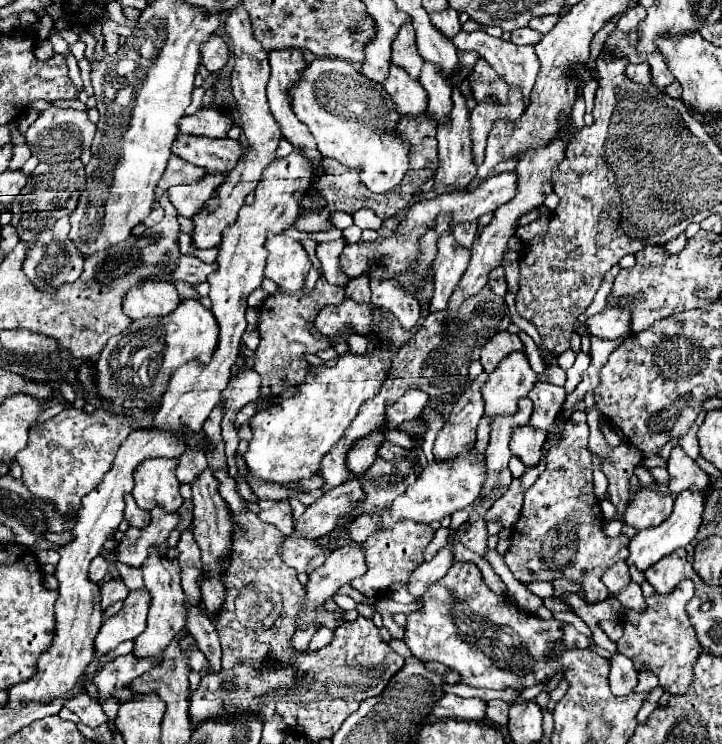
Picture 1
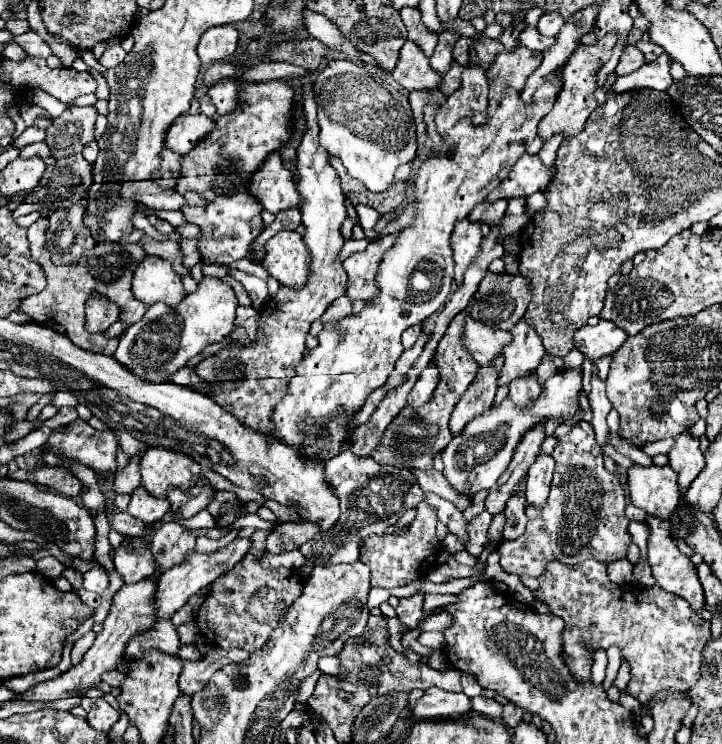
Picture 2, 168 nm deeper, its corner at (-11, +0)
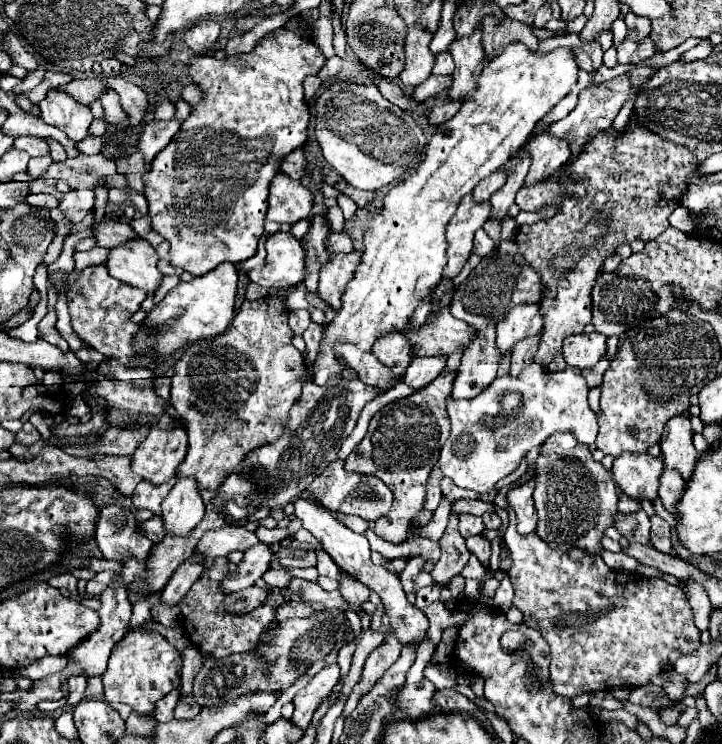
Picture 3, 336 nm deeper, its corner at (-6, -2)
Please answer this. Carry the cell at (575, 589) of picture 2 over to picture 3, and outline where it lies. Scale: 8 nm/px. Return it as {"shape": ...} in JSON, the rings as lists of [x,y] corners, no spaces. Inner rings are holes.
{"shape":[[[507,506],[507,512],[509,526],[503,538],[513,558],[511,572],[507,572],[515,588],[513,606],[525,614],[523,622],[537,628],[551,646],[551,684],[557,694],[575,698],[583,692],[645,686],[663,670],[671,652],[679,650],[681,654],[691,654],[701,646],[701,632],[693,622],[693,610],[679,586],[633,572],[615,574],[601,556],[591,556],[587,552],[571,550],[569,554],[563,554],[559,550],[551,550],[535,532],[519,536],[519,532],[515,532],[517,520],[513,508]]]}

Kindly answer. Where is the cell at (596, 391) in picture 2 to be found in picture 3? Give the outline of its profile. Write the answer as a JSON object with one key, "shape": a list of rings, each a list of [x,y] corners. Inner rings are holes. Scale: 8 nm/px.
{"shape":[[[603,356],[603,358],[599,360],[599,364],[595,364],[591,370],[583,370],[583,372],[581,372],[581,374],[583,374],[583,378],[587,380],[587,386],[589,386],[589,388],[601,386],[601,378],[603,378],[603,374],[605,374],[607,366],[609,366],[609,360]]]}

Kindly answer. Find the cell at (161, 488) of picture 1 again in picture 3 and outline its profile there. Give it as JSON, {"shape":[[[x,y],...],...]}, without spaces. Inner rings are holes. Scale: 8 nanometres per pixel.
{"shape":[[[163,416],[131,458],[133,472],[155,486],[171,480],[187,454],[185,426],[173,426],[171,420]]]}

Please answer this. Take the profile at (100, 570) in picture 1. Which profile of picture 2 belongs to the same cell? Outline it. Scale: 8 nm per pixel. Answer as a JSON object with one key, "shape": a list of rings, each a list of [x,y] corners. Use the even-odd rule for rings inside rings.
{"shape":[[[92,568],[84,574],[84,588],[96,594],[102,594],[108,586],[108,574],[104,568]]]}

